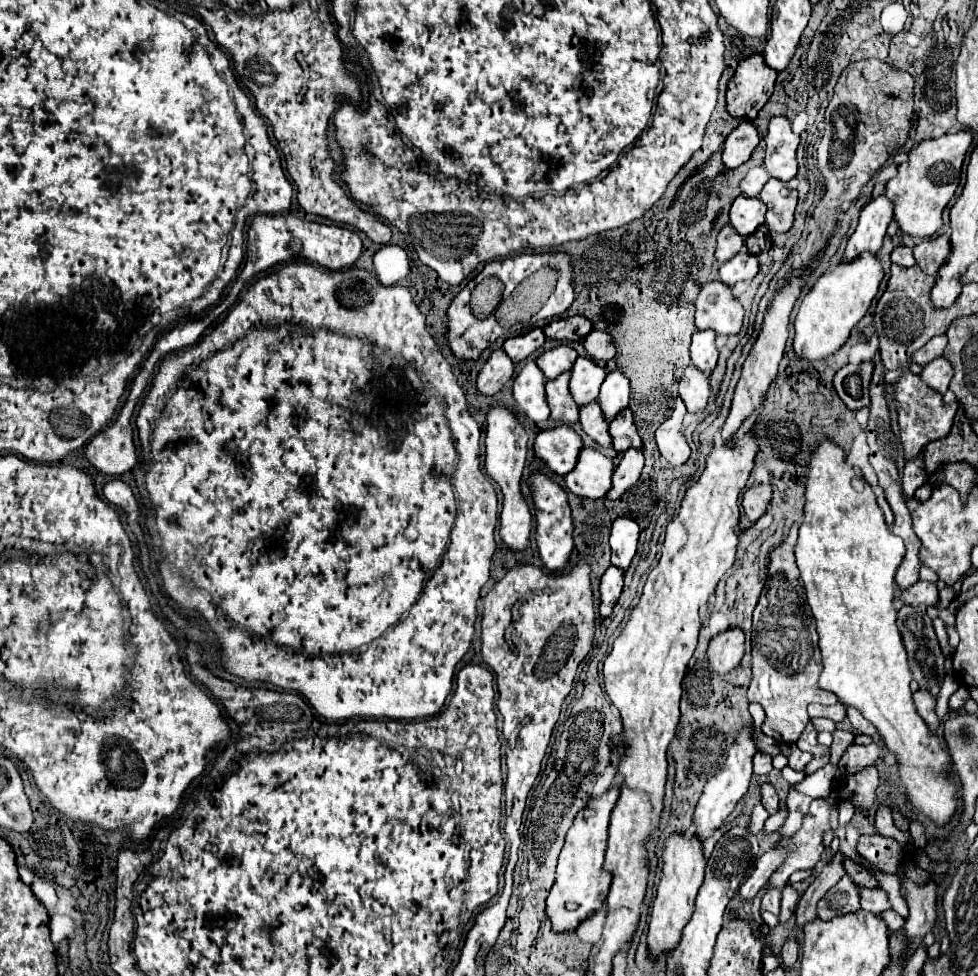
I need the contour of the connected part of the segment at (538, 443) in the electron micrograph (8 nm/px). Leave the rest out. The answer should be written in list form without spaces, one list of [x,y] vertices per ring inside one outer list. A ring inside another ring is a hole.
[[[568,425],[544,429],[534,441],[536,457],[542,459],[556,475],[566,475],[576,465],[580,449],[582,439]]]

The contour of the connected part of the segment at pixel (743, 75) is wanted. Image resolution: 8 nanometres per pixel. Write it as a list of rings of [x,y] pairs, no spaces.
[[[762,55],[740,61],[726,89],[728,113],[736,119],[754,121],[772,95],[776,75],[778,73],[764,63]]]

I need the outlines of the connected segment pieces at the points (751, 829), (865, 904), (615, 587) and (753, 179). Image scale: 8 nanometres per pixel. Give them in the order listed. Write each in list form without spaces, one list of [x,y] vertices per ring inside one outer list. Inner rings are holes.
[[[758,803],[758,805],[752,809],[750,823],[748,823],[748,827],[746,827],[746,829],[748,829],[748,833],[752,833],[752,835],[758,835],[766,819],[768,819],[768,813],[764,811],[764,805],[762,805],[762,803]]]
[[[860,887],[860,905],[864,911],[870,911],[870,913],[882,913],[886,909],[892,909],[888,901],[888,893],[884,889]]]
[[[608,567],[600,581],[600,615],[608,617],[622,593],[624,571],[620,567]]]
[[[752,167],[748,171],[748,175],[744,177],[744,181],[740,183],[740,189],[746,197],[758,197],[768,179],[770,179],[770,175],[764,167]]]

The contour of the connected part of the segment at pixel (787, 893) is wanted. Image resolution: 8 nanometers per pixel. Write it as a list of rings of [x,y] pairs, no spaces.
[[[786,885],[782,889],[782,909],[780,909],[780,917],[778,917],[780,921],[788,921],[794,915],[798,899],[800,899],[800,893],[792,885]]]

